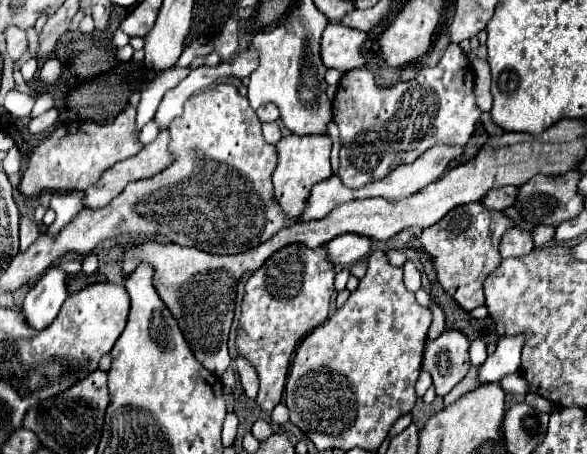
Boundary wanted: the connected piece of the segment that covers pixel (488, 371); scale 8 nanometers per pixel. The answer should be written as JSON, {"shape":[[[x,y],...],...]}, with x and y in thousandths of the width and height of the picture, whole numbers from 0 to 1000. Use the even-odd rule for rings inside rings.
{"shape":[[[881,733],[874,742],[853,742],[853,751],[847,751],[847,773],[833,782],[830,795],[819,804],[816,839],[847,844],[853,830],[884,817],[894,751],[898,751],[894,733]]]}

